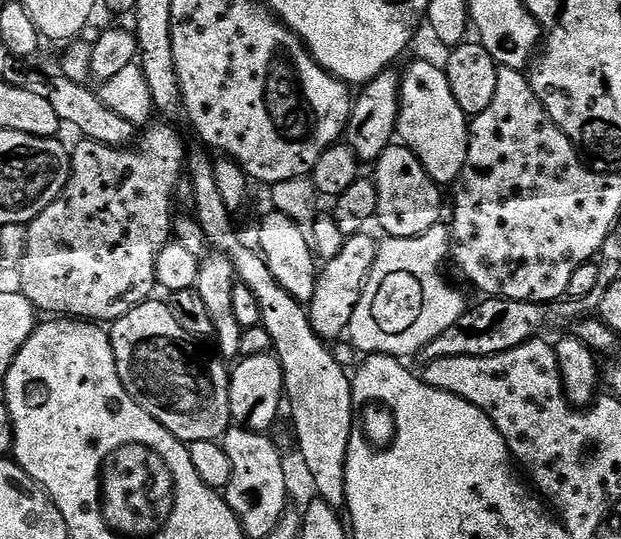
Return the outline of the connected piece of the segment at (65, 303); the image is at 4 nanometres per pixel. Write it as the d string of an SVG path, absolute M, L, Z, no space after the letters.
M150 123L140 133L141 148L137 148L138 146L112 148L84 138L78 139L77 145L72 145L67 186L63 186L59 198L55 198L55 202L51 202L51 206L47 206L47 210L43 210L43 214L39 214L31 221L25 233L25 253L19 265L19 271L21 271L19 291L33 303L34 308L42 313L49 312L45 314L52 314L57 318L80 318L86 322L112 322L123 318L123 314L127 314L132 308L139 306L144 300L148 300L154 295L153 288L158 287L156 262L160 252L171 242L171 229L175 219L174 192L187 168L187 152L186 149L181 149L180 138L173 136L173 128L169 125L172 123L157 123Z

